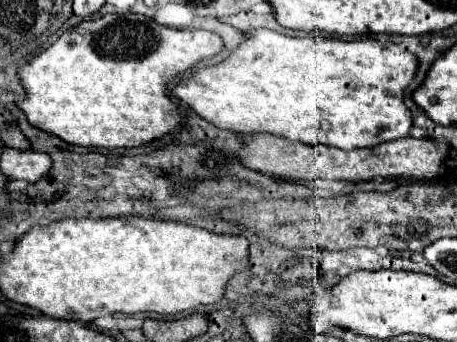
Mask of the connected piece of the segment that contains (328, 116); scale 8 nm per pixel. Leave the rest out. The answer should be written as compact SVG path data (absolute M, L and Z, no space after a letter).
M259 28L249 32L245 42L229 58L181 80L173 88L173 94L189 104L201 118L237 134L269 132L295 142L327 144L341 150L373 148L383 142L407 138L413 126L403 98L405 92L411 92L419 62L415 54L407 60L397 58L399 54L399 44L389 40L357 38L353 42L343 42L339 38L321 36L291 38L275 30Z

